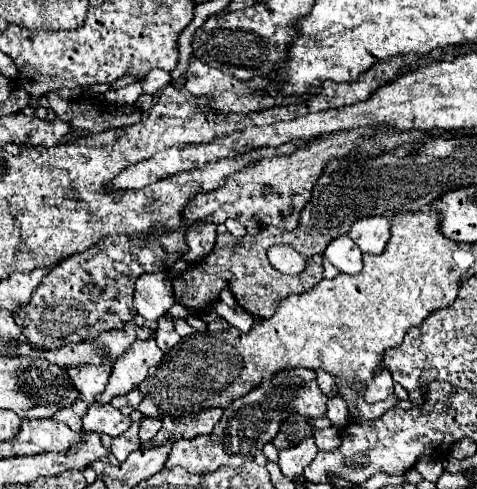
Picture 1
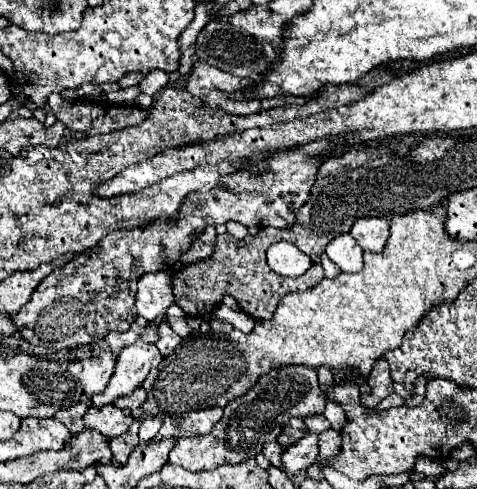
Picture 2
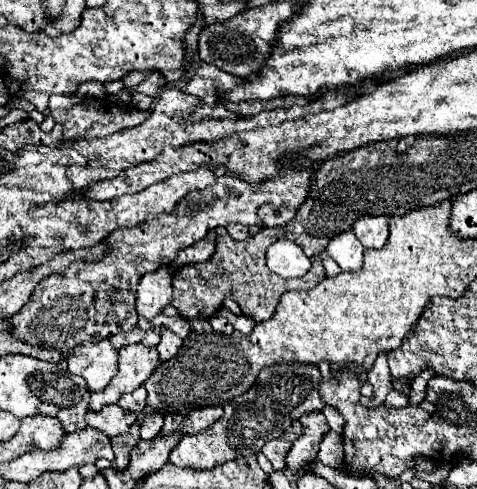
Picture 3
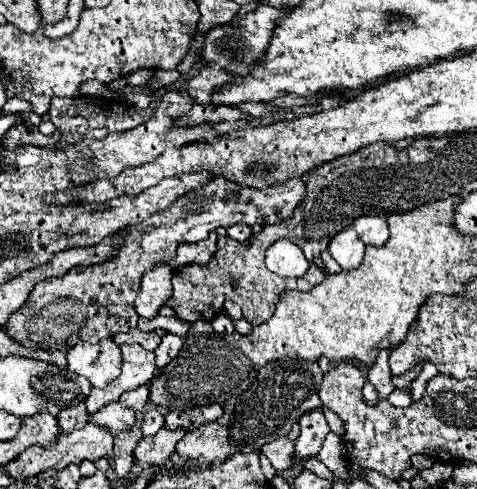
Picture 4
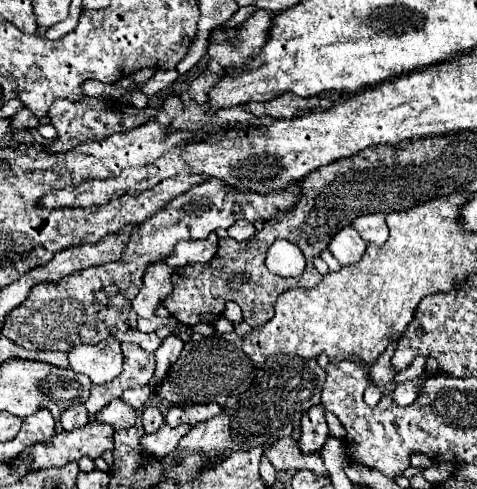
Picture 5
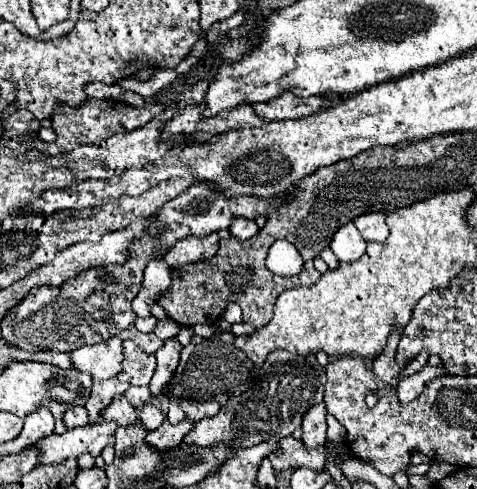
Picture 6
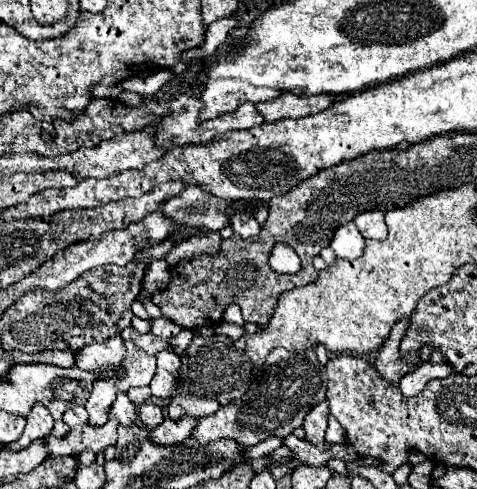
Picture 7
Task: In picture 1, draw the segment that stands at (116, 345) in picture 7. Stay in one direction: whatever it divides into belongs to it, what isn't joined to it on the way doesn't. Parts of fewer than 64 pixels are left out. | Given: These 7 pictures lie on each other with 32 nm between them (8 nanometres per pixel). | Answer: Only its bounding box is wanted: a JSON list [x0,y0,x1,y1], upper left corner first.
[68,356,112,404]

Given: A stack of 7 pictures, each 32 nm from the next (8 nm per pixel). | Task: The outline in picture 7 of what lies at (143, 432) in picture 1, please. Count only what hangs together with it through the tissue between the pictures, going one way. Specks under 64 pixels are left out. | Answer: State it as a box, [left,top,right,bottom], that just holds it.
[138,402,164,428]

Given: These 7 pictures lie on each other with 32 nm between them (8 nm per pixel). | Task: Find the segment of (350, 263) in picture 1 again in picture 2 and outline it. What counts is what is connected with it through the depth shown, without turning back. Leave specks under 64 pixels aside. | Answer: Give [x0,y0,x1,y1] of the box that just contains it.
[326,234,362,272]

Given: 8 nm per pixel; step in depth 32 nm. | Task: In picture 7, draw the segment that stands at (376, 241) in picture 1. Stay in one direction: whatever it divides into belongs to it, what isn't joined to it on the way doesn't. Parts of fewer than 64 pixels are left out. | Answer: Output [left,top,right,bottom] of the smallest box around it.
[354,210,388,240]

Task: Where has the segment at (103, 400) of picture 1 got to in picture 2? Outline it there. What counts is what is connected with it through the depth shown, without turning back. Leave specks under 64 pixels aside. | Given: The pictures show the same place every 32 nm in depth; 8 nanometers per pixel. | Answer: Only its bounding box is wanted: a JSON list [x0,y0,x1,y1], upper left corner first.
[92,340,162,408]

